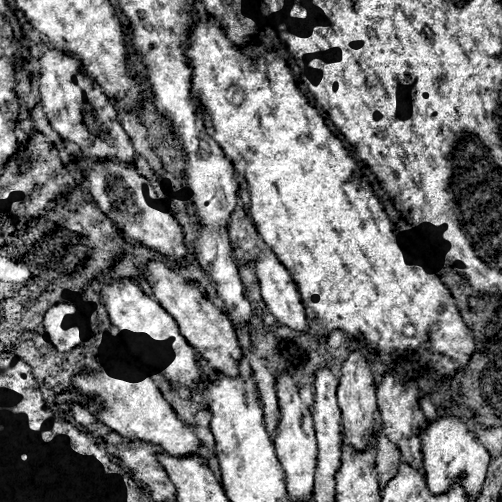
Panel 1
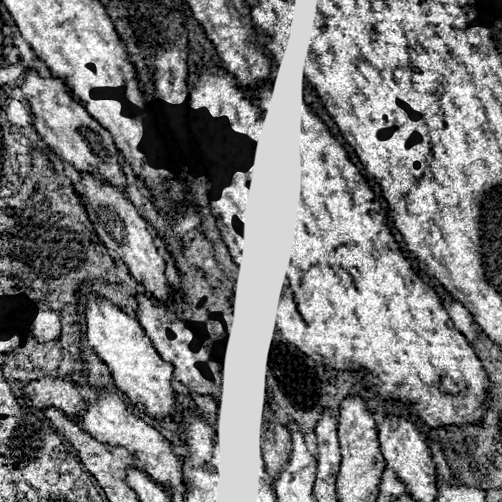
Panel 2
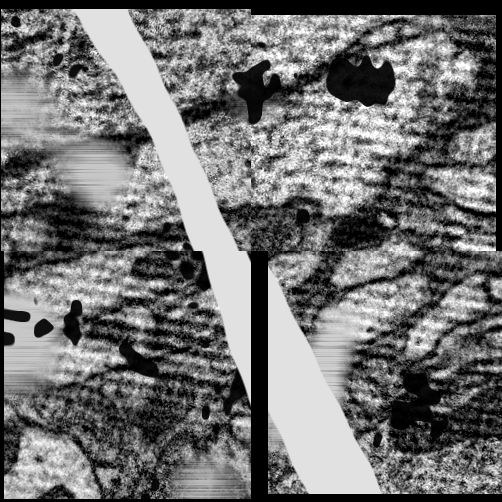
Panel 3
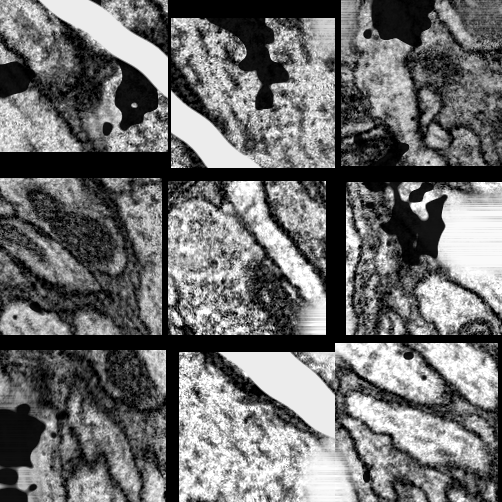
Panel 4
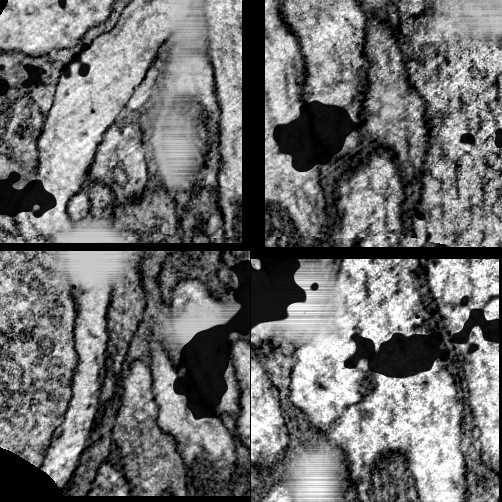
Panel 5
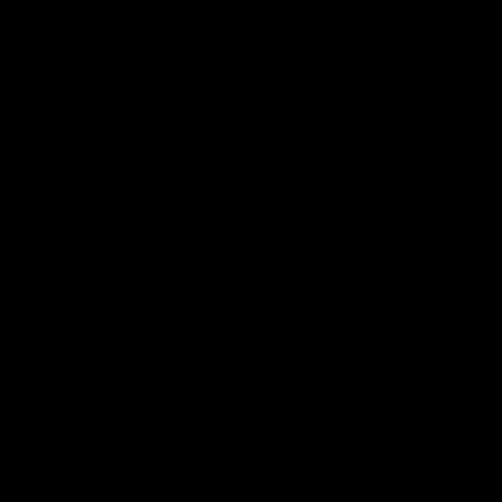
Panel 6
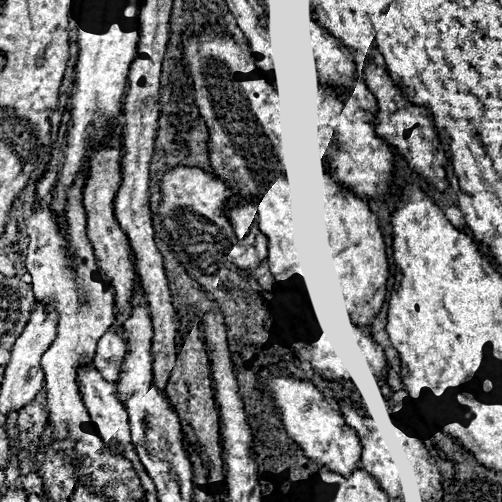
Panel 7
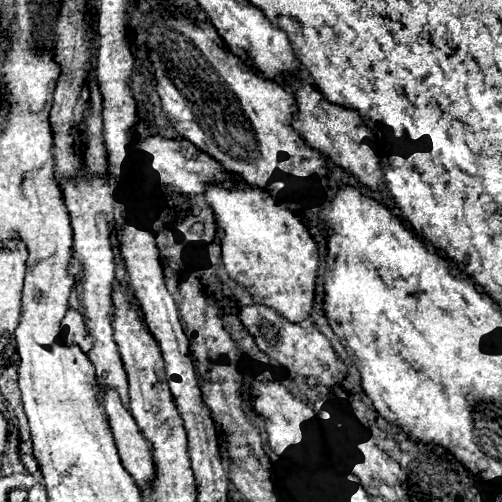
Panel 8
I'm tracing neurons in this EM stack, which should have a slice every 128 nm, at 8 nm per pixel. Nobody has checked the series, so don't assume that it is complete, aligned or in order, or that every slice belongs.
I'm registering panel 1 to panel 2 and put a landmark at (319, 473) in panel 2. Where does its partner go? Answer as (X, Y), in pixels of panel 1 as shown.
(326, 462)

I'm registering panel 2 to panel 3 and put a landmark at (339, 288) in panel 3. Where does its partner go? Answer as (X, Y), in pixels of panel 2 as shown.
(160, 345)

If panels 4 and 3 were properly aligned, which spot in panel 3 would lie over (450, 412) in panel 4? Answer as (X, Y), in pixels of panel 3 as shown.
(469, 264)

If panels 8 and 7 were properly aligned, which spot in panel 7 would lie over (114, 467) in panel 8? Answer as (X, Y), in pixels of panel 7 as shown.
(142, 474)

